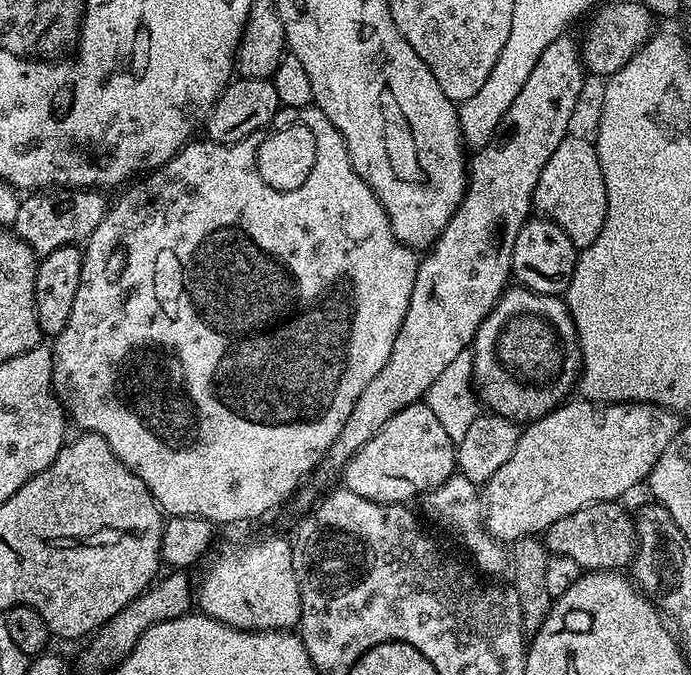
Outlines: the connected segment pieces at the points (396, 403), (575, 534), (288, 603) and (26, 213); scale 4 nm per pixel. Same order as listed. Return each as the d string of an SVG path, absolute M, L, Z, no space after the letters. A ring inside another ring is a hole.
M563 34L554 38L546 50L542 50L542 58L534 62L534 70L530 70L530 78L526 78L526 86L518 90L518 98L510 105L510 110L496 127L496 133L490 143L471 157L468 168L468 189L464 192L458 210L446 222L440 231L439 238L430 245L426 255L419 261L414 278L414 290L410 294L410 306L406 310L406 318L402 318L402 326L398 330L398 338L394 338L394 350L390 350L390 358L386 358L386 366L374 374L374 379L358 394L358 402L354 402L354 410L350 410L350 418L346 418L346 426L342 426L342 434L334 438L327 454L329 461L343 466L398 410L406 410L406 406L421 403L427 397L430 386L434 386L442 375L442 370L458 358L471 345L476 336L478 326L490 314L490 310L498 302L498 298L509 287L512 276L512 255L514 254L514 238L518 238L518 230L530 219L533 211L532 195L538 186L538 174L542 174L542 166L546 166L550 154L558 150L558 142L569 135L572 119L576 116L576 107L580 104L580 95L584 92L584 76L586 69L582 59L582 48L579 43L571 40L571 35Z
M603 500L568 514L566 518L552 523L544 534L546 547L553 555L573 558L574 562L578 562L581 571L584 572L620 570L631 565L632 559L636 555L635 519L630 512L628 514L621 506L619 501Z
M264 536L237 548L224 548L220 557L204 572L204 581L198 584L198 608L203 615L214 618L243 632L278 632L292 630L300 623L300 591L294 574L292 546L280 536Z
M56 186L51 190L33 191L20 201L14 231L41 257L67 244L79 245L87 241L88 235L108 213L110 204L109 201L104 201L104 196L105 193L100 190L63 186Z

